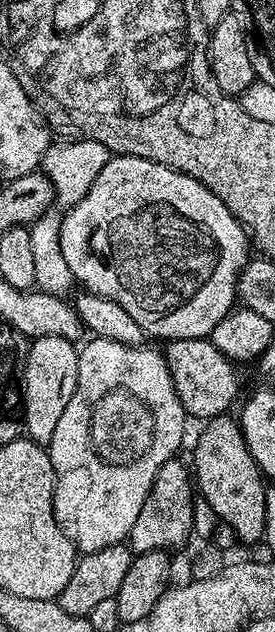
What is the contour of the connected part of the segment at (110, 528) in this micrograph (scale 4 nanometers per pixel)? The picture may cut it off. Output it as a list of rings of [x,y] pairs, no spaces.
[[[94,337],[87,340],[78,351],[78,382],[72,399],[68,399],[68,407],[64,407],[64,415],[60,415],[60,423],[56,423],[56,431],[52,435],[48,452],[54,468],[54,517],[58,525],[69,535],[75,550],[83,554],[99,553],[104,547],[121,545],[129,538],[132,523],[140,515],[140,507],[144,507],[144,499],[148,499],[148,491],[152,491],[152,483],[156,479],[156,471],[164,467],[164,463],[175,460],[178,448],[186,437],[188,418],[184,407],[180,403],[180,395],[176,395],[176,387],[172,383],[170,368],[166,366],[166,358],[161,352],[147,347],[135,347],[116,343],[112,339]]]

